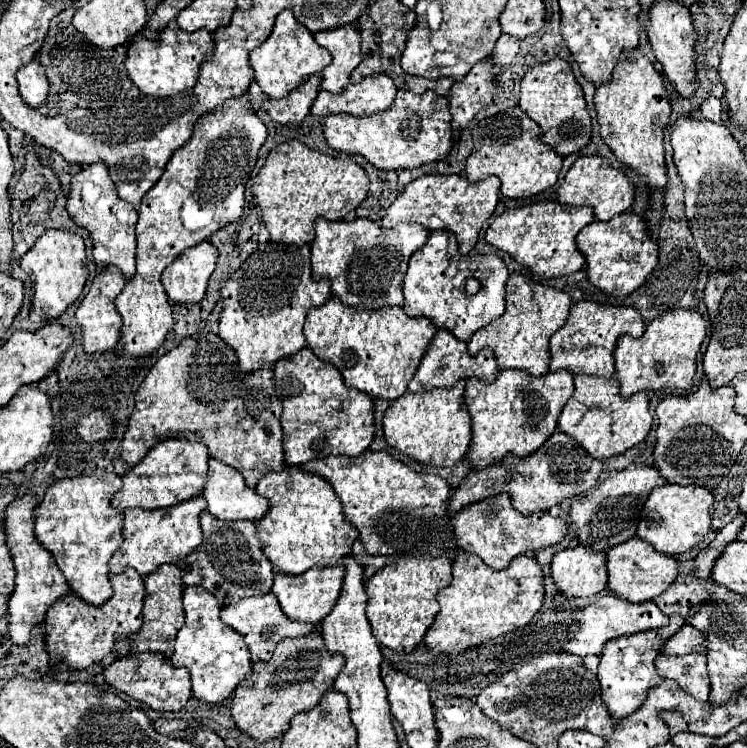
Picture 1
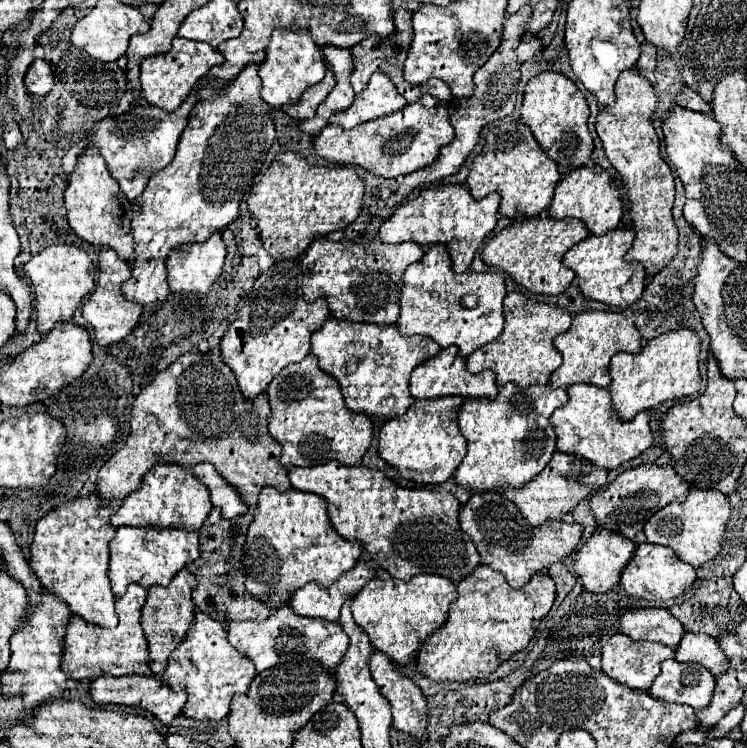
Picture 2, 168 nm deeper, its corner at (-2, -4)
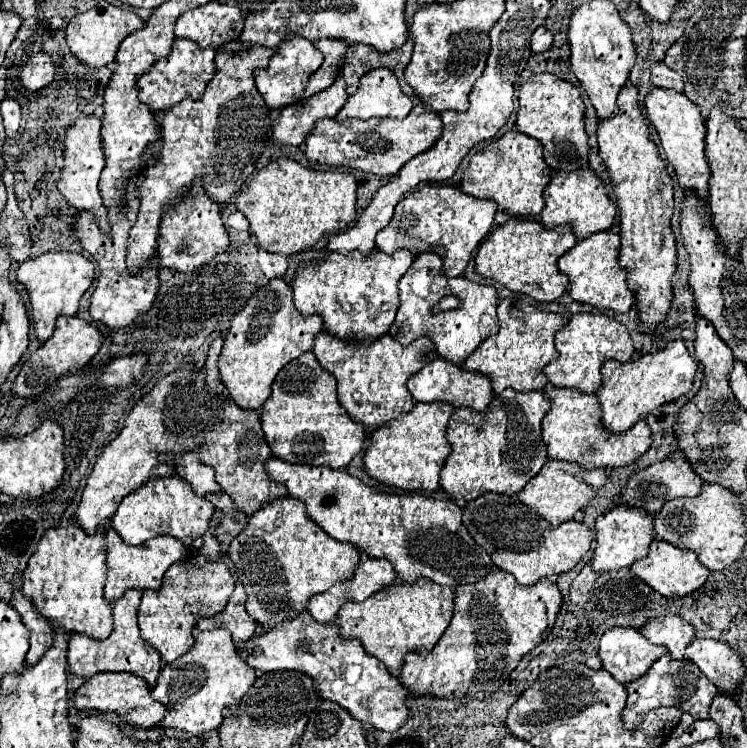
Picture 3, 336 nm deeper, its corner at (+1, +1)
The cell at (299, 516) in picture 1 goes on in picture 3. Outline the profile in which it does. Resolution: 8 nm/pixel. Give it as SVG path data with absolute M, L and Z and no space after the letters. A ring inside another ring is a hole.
M286 496L282 500L266 504L262 510L258 510L254 516L248 518L248 524L242 530L242 534L238 534L236 540L230 544L230 558L236 566L238 580L242 582L248 596L246 612L262 626L264 632L270 632L278 624L304 612L308 600L314 594L326 592L334 584L350 580L360 562L360 552L352 544L336 542L334 538L330 538L320 526L316 526L306 516L306 506L302 506L300 500Z

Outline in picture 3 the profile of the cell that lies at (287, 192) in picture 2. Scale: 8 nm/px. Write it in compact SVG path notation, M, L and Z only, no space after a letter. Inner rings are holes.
M280 158L252 176L236 198L236 210L248 218L262 250L298 254L310 250L324 234L344 230L356 218L356 180L338 170L308 170L290 158Z

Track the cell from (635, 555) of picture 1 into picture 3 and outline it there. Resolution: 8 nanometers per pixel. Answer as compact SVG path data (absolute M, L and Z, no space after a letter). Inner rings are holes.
M654 540L654 542L650 544L650 554L648 554L646 558L634 562L634 564L630 566L630 570L632 570L640 580L644 580L646 584L650 584L656 592L660 592L660 594L666 596L666 598L686 596L686 594L698 590L698 588L708 580L708 574L710 574L710 570L698 562L698 556L696 556L694 552L674 548L674 546L670 546L668 542L664 542L664 540Z

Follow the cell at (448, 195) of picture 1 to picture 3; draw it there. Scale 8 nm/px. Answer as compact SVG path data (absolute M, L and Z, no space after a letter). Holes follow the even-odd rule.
M424 184L420 190L408 194L396 204L394 218L376 236L376 248L384 254L392 254L400 248L406 248L412 254L438 252L444 264L444 274L448 278L462 276L474 250L490 234L494 226L494 214L494 200L472 198L464 194L458 186Z

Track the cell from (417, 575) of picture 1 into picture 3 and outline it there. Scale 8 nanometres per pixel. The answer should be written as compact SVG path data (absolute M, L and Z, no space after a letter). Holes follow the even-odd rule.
M418 580L416 584L396 582L388 590L380 590L364 602L346 602L336 616L336 624L342 638L360 640L366 652L378 658L388 672L396 672L402 668L406 652L426 654L434 648L436 640L450 624L452 610L452 588L432 584L430 580Z

